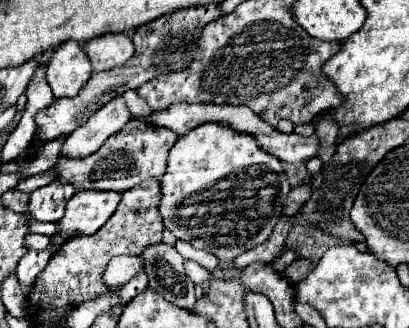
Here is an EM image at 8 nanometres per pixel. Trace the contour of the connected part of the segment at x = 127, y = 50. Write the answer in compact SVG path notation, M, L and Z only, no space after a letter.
M107 32L105 36L97 36L97 40L85 42L83 50L93 64L93 70L111 70L135 54L131 38L123 32Z

